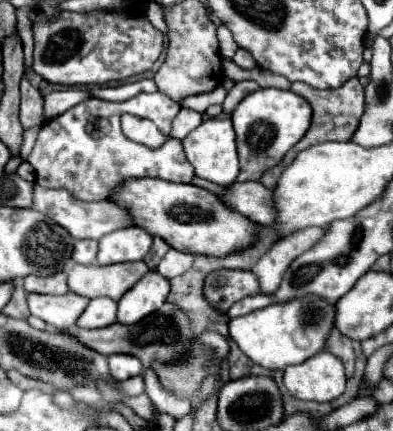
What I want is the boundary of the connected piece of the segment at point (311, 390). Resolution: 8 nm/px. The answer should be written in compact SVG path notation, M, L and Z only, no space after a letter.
M327 350L283 372L283 384L297 400L331 402L345 392L345 380L341 360Z

